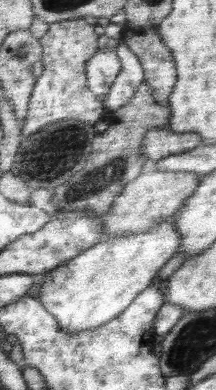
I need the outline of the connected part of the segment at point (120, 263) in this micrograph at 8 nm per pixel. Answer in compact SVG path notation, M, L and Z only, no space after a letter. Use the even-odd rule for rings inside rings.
M168 217L159 225L141 233L130 233L122 237L106 236L102 242L92 245L92 248L84 250L78 256L67 260L64 264L53 268L43 274L45 282L41 285L40 294L36 299L47 308L59 321L60 329L68 333L80 333L80 331L92 330L94 327L103 326L104 323L123 314L128 306L138 298L140 292L151 287L158 279L159 270L164 266L179 248L182 246L183 236L176 231L175 220Z

